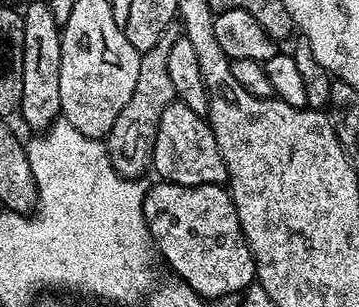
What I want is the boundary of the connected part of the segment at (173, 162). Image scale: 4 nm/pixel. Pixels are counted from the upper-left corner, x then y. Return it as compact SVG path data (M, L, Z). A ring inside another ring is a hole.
M177 98L165 106L165 114L161 114L153 168L159 171L158 179L168 184L201 186L228 183L227 167L221 158L221 150L217 150L217 138L213 138L211 125L200 113L189 110L189 106Z

